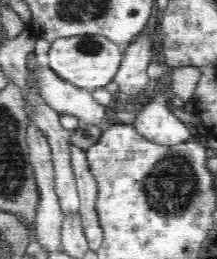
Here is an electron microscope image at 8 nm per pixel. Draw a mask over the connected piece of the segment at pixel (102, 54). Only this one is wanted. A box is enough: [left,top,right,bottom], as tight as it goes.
[45,34,122,91]

